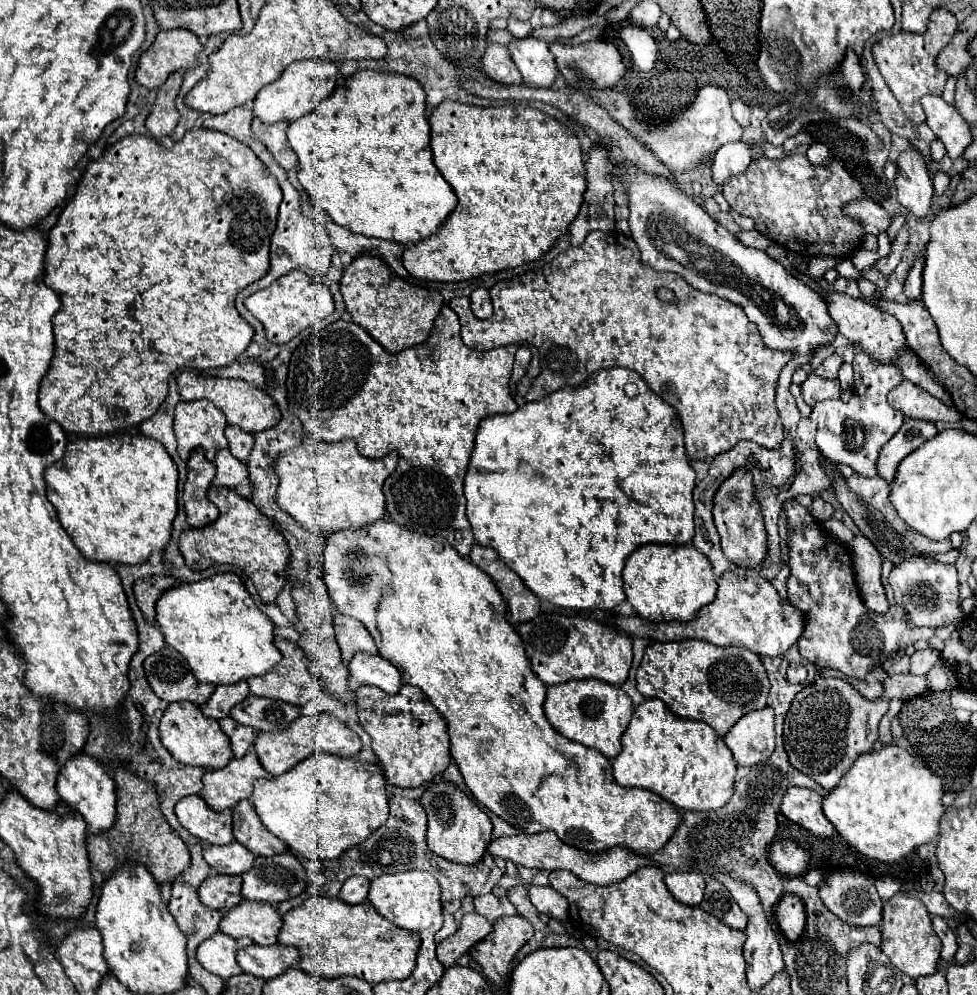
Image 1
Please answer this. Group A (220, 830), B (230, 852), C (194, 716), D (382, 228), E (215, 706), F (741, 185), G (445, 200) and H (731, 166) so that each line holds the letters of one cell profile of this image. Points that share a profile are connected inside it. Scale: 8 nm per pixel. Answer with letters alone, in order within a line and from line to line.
A
B
C
D G
E
F
H

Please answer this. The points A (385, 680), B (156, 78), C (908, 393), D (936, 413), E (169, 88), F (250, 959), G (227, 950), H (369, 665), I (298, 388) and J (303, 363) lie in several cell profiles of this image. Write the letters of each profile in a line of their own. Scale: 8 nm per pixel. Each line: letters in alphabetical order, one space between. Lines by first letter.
A H
B
C D
E
F
G
I J

